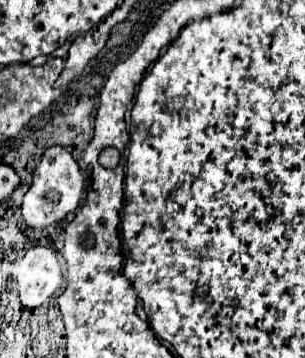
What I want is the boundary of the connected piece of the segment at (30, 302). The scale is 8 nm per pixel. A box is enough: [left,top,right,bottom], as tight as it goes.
[16,248,62,308]

